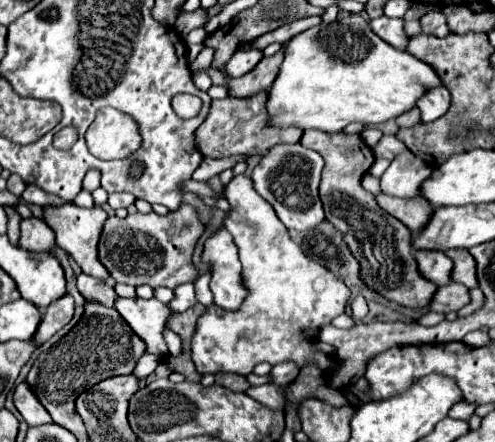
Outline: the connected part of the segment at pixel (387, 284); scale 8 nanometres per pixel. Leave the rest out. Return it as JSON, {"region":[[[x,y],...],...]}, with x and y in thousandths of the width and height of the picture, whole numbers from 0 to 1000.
{"region":[[[632,292],[616,296],[604,324],[648,346],[657,364],[644,423],[657,491],[693,527],[697,550],[705,554],[713,581],[721,581],[729,600],[729,631],[782,681],[830,699],[851,699],[867,690],[883,649],[871,636],[859,636],[842,613],[842,590],[830,577],[826,550],[830,523],[806,495],[794,495],[786,482],[778,482],[762,464],[758,446],[729,423],[733,396],[758,364],[754,342],[733,324],[725,305],[701,301],[665,305]]]}

